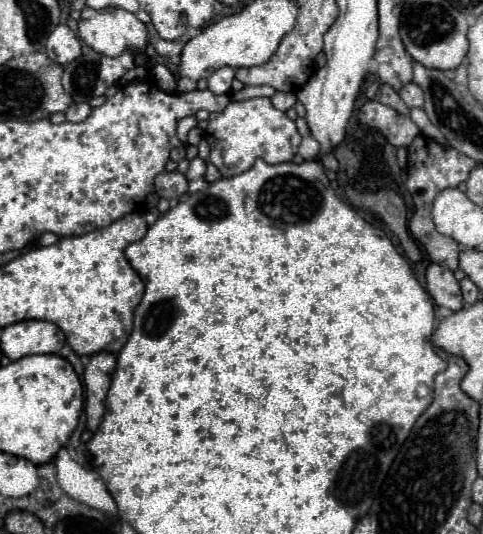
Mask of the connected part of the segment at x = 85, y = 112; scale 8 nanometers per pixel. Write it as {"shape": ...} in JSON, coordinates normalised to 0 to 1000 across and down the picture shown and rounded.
{"shape":[[[147,195],[135,217],[143,228],[172,228],[184,217],[184,210],[188,210],[184,195]]]}

